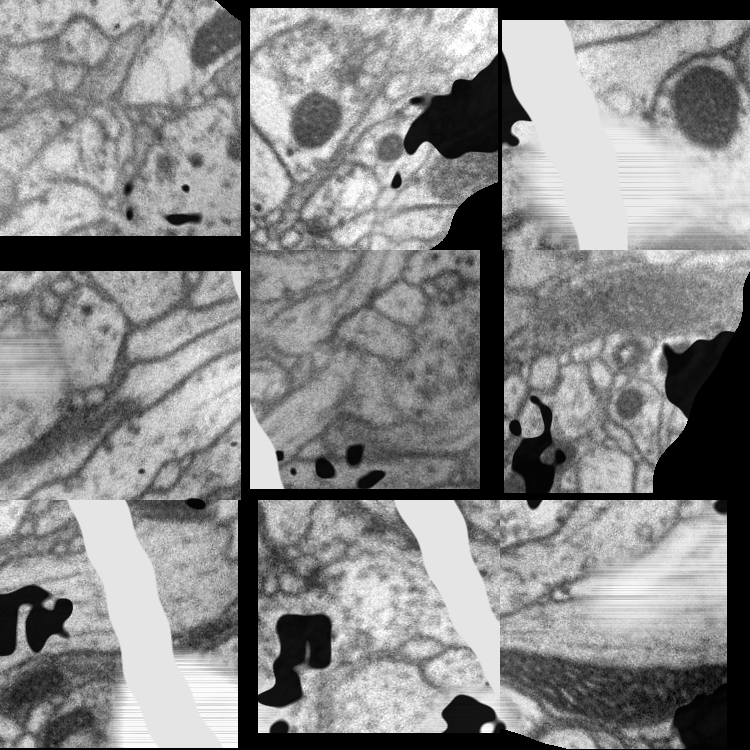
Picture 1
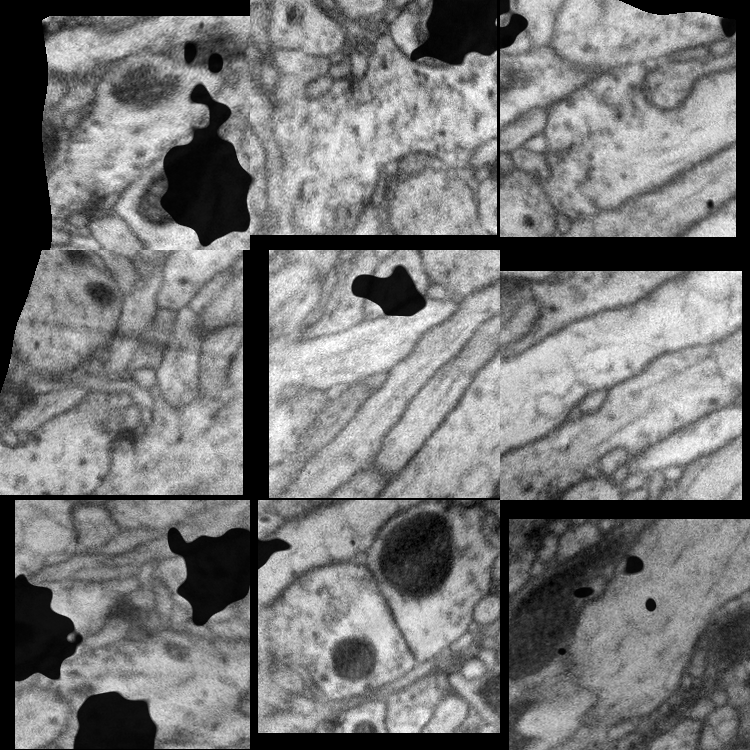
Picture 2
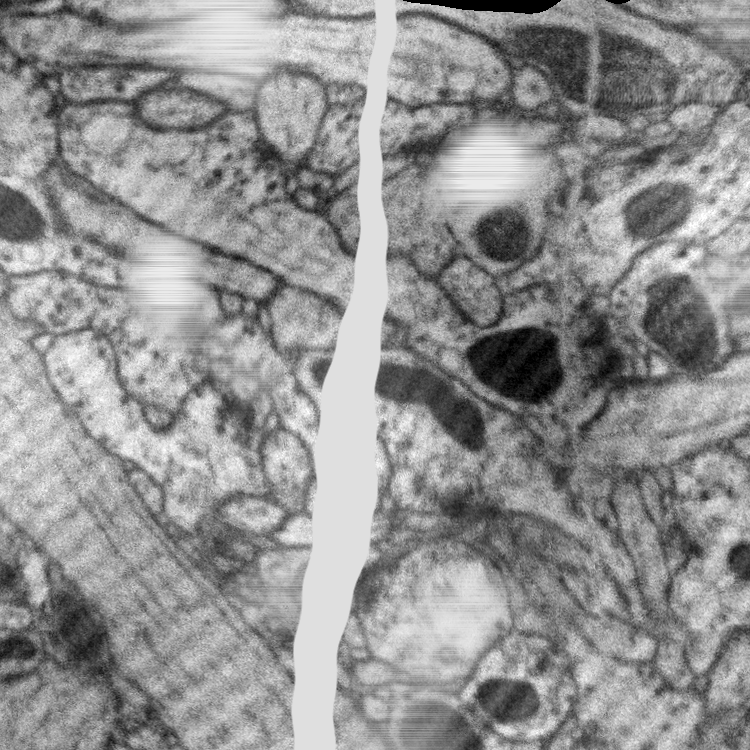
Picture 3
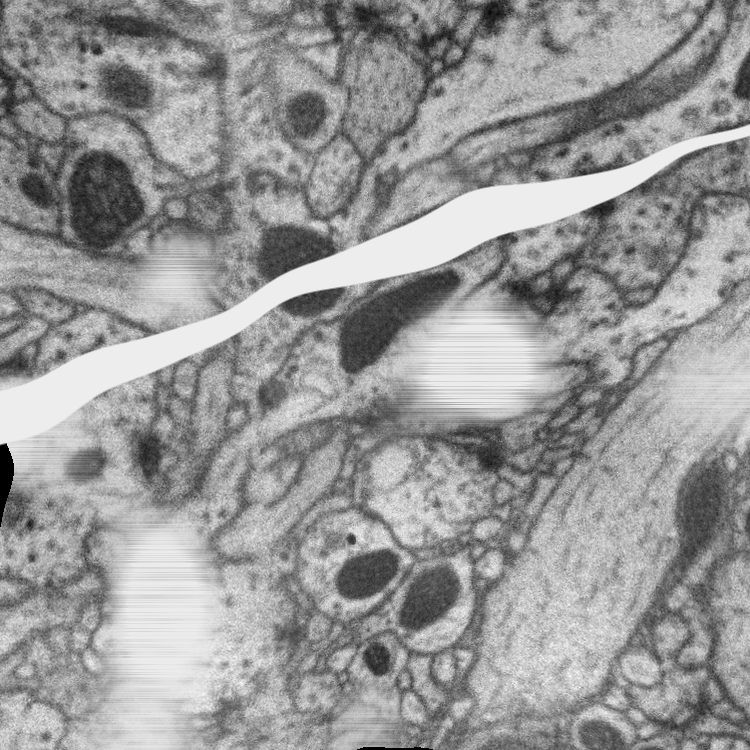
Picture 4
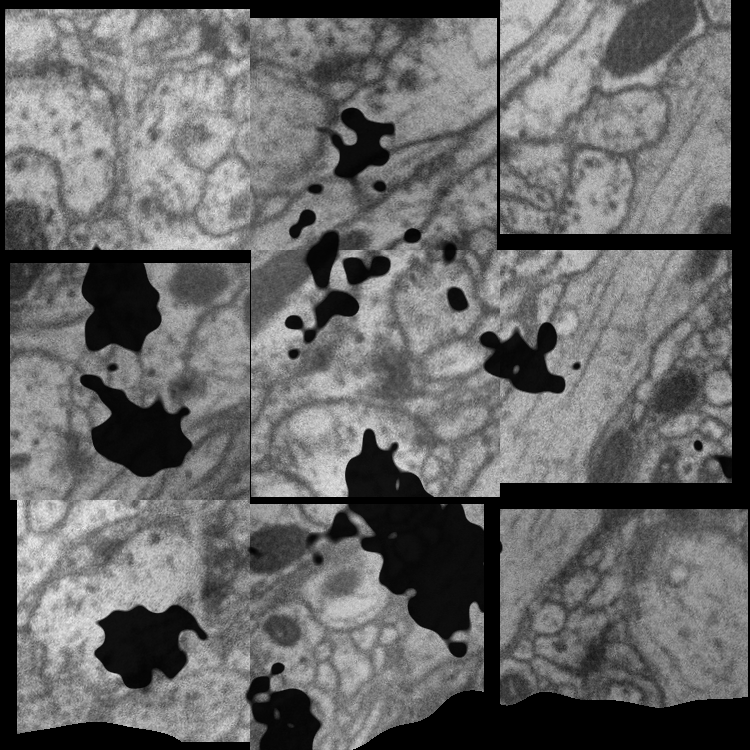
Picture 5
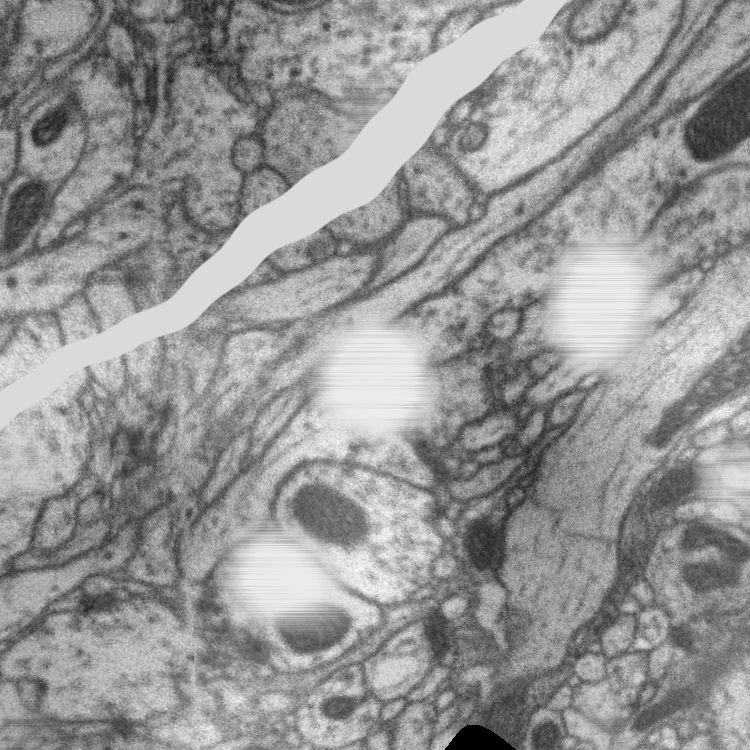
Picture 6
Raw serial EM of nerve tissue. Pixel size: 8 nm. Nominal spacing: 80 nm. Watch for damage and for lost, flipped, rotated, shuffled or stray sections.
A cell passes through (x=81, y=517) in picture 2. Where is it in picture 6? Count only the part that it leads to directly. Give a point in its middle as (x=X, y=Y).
(x=55, y=525)

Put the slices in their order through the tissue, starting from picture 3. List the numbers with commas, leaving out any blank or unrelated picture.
3, 4, 5, 6, 1, 2

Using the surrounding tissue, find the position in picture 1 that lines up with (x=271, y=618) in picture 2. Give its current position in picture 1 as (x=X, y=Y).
(x=322, y=27)

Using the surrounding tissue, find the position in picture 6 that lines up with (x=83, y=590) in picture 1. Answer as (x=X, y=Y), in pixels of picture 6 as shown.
(x=561, y=515)

